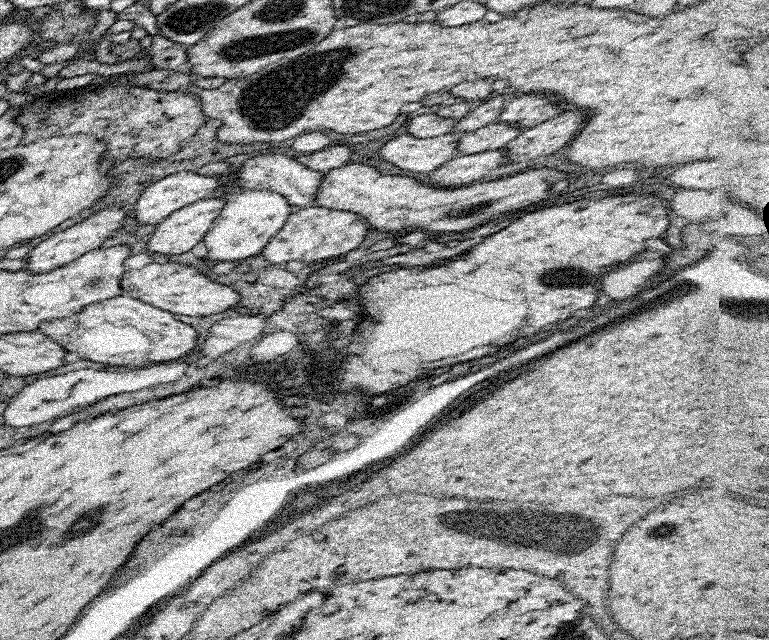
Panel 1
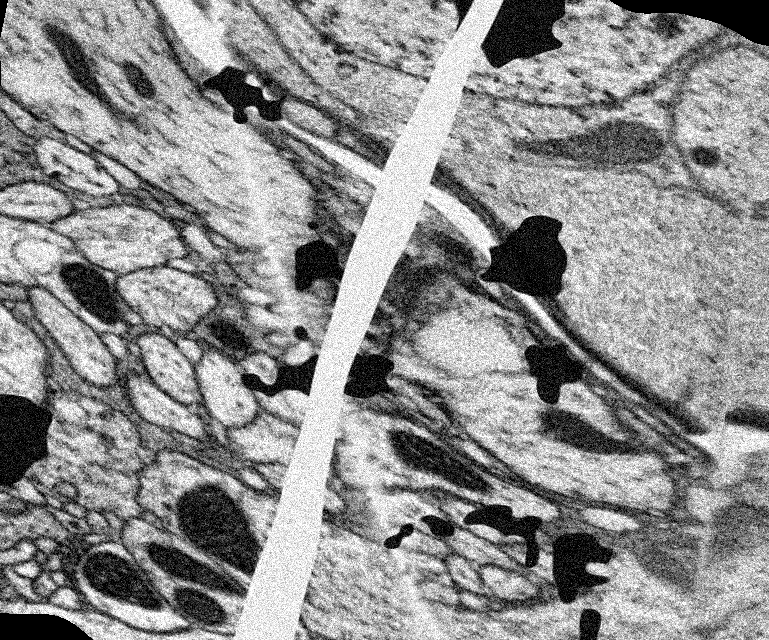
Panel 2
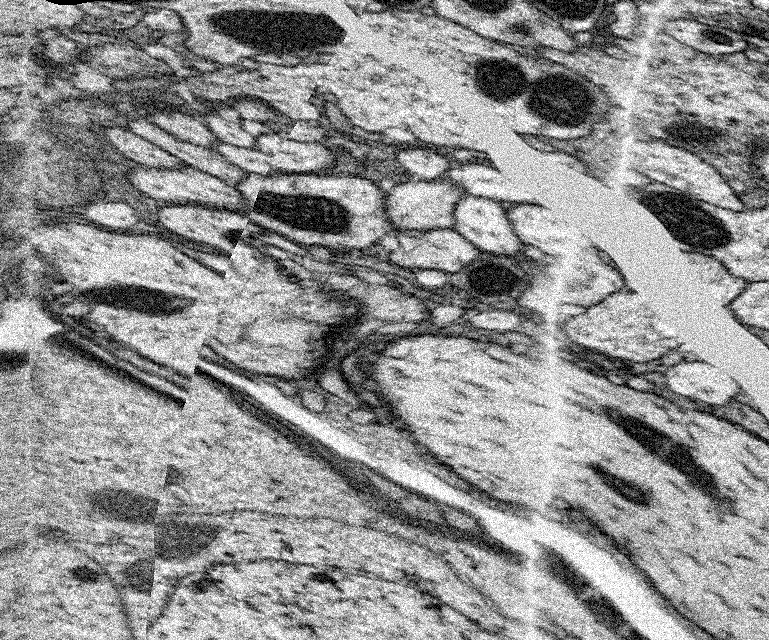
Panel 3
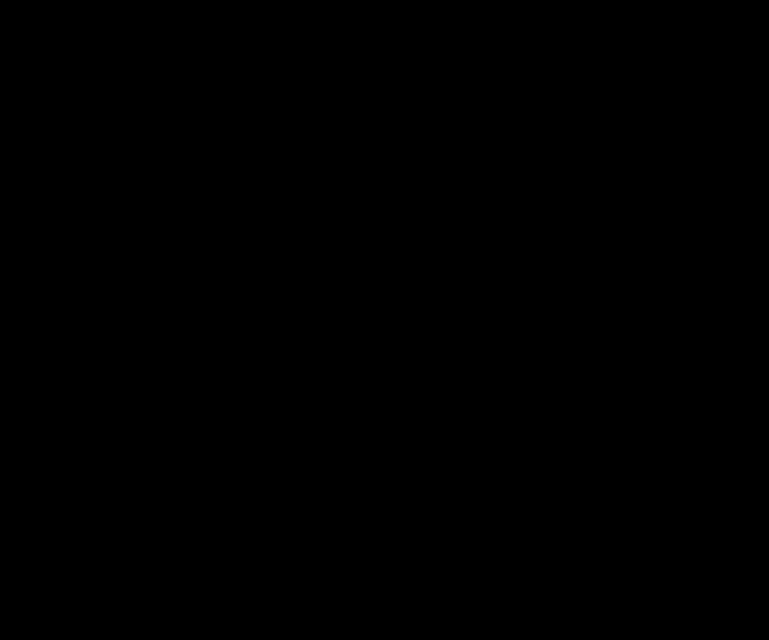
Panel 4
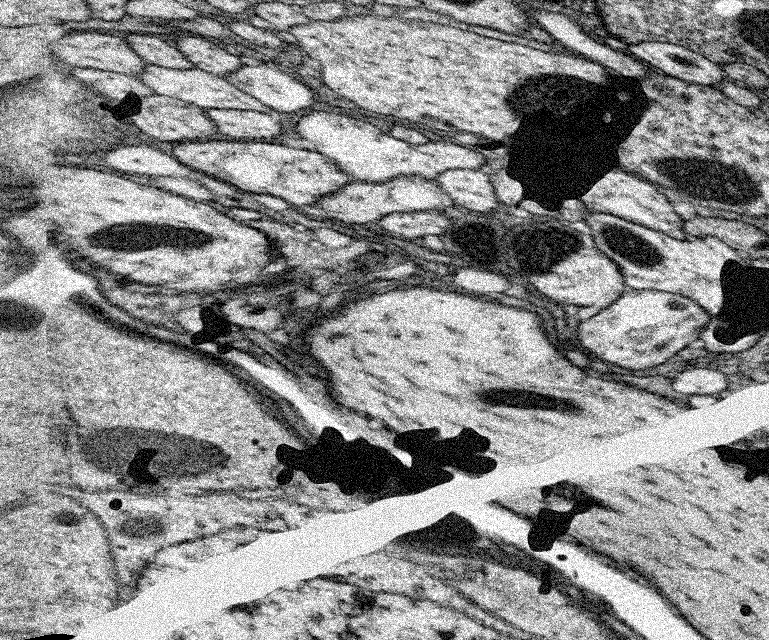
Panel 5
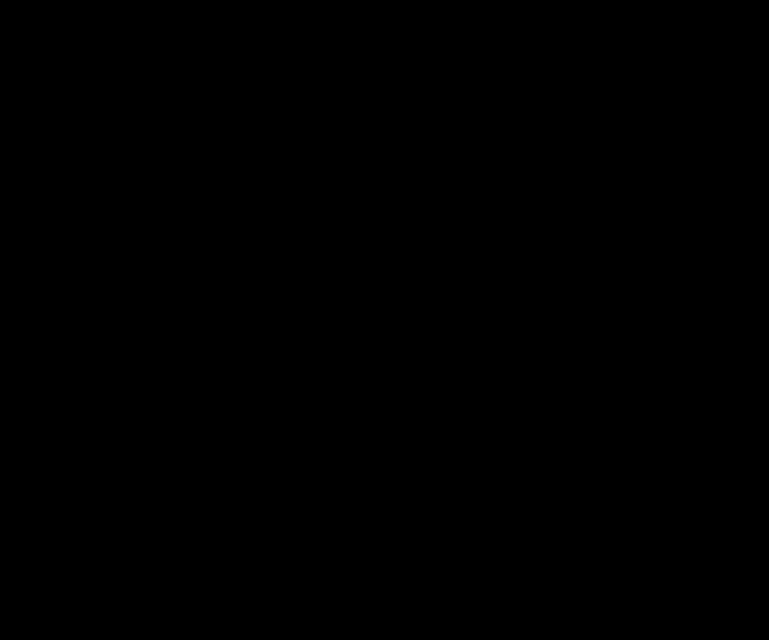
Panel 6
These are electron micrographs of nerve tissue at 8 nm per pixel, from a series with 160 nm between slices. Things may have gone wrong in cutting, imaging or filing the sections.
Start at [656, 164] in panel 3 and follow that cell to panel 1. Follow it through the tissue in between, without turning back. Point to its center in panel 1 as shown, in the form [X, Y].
[57, 250]

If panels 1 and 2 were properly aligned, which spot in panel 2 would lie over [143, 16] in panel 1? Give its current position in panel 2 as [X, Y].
[53, 558]

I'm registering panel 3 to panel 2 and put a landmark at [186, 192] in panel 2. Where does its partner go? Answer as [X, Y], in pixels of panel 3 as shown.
[577, 382]

